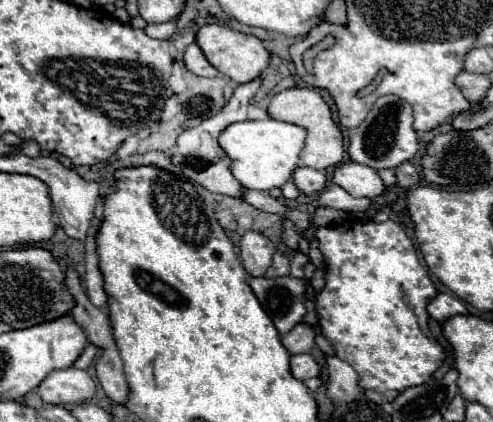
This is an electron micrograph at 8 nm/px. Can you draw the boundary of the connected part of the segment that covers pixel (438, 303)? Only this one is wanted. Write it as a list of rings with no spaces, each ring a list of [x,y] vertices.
[[[437,294],[429,306],[427,306],[431,318],[435,318],[437,322],[445,322],[457,314],[469,314],[467,306],[457,298],[457,296],[451,296],[451,294]]]

